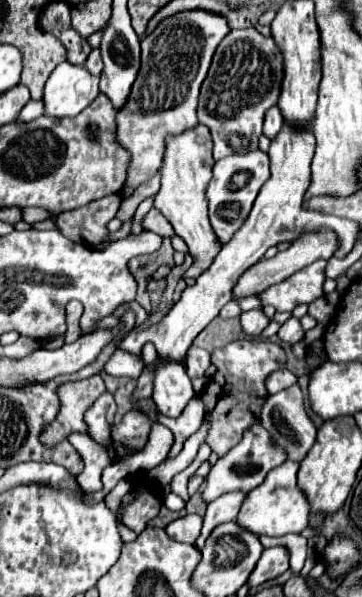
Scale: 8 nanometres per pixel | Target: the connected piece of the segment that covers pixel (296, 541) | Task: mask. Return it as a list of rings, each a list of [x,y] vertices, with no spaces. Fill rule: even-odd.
[[[289,534],[289,536],[281,536],[281,538],[269,538],[269,536],[261,536],[259,538],[261,544],[265,548],[271,546],[285,546],[291,552],[291,570],[295,574],[301,572],[305,558],[307,558],[307,538],[301,534]]]

